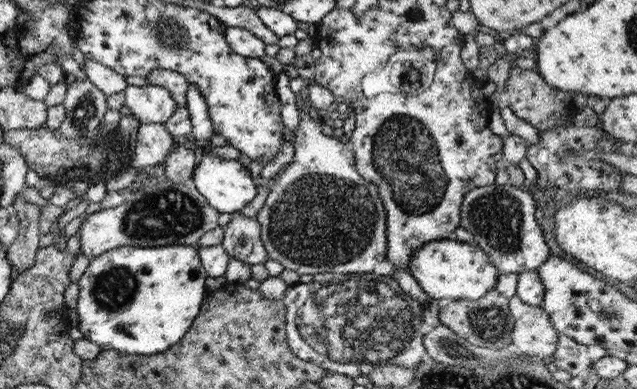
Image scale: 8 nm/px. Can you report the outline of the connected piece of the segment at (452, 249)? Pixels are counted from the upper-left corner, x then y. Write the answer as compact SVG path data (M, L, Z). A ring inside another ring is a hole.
M448 239L419 246L410 254L408 272L428 298L452 298L453 301L480 299L494 288L498 277L496 268L488 261L486 253L480 250L477 242L469 244Z

